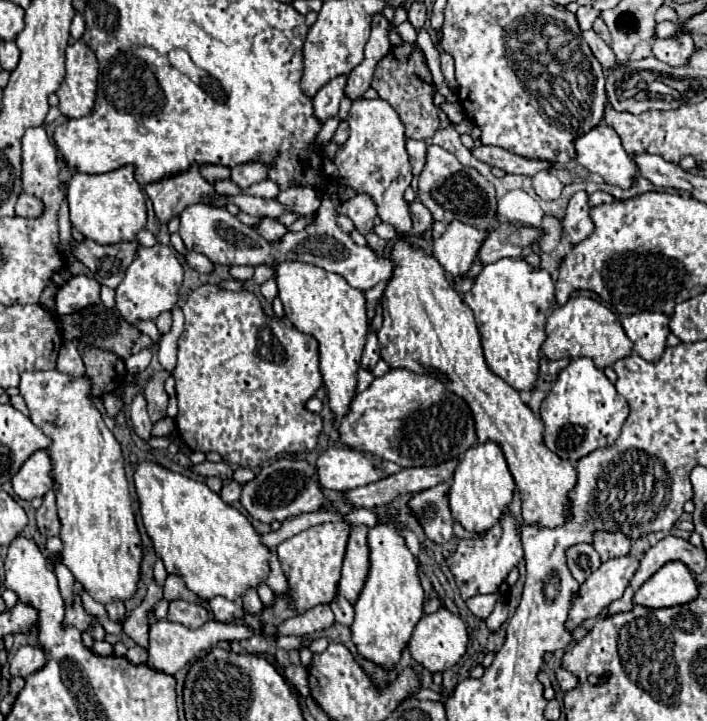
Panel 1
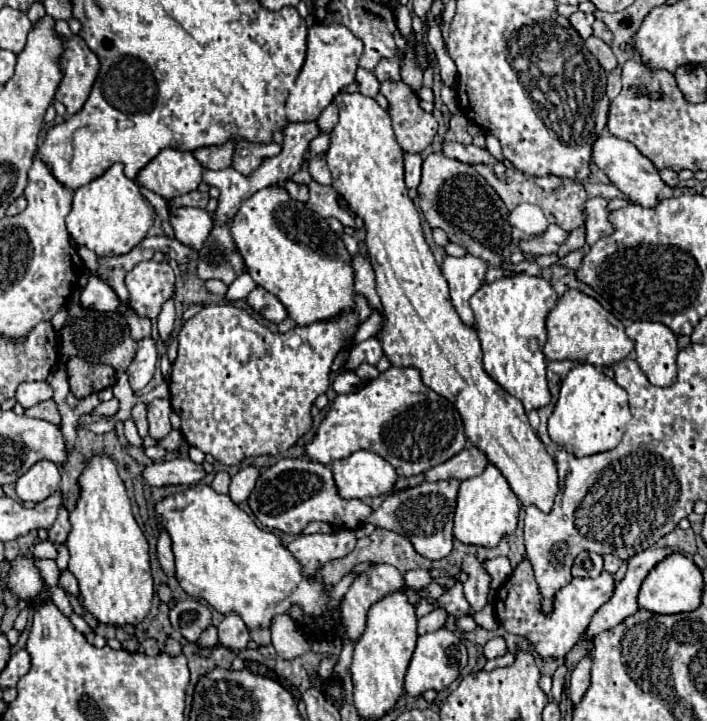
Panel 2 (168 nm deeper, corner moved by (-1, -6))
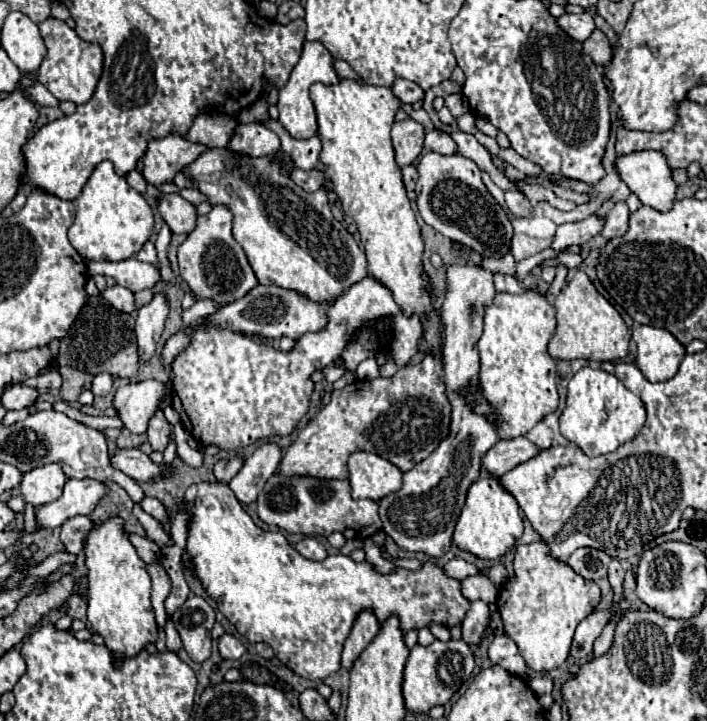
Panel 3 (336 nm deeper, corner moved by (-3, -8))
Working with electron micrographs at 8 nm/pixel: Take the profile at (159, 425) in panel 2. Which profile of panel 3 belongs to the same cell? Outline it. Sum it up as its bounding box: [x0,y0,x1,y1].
[146,410,170,452]

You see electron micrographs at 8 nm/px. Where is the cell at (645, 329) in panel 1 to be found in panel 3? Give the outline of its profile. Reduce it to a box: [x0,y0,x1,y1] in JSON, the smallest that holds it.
[634,326,686,382]

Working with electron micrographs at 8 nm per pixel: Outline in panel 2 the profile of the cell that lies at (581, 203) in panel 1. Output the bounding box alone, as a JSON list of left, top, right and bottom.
[584,198,612,244]

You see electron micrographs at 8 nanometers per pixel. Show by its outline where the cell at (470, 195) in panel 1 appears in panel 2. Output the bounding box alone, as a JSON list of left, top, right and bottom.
[418,154,512,266]

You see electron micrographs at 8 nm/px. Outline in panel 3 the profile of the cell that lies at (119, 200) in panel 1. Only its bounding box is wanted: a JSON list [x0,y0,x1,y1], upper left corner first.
[68,162,154,262]

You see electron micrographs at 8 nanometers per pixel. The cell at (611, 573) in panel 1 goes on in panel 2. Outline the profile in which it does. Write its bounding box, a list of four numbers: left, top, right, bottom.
[494,560,614,660]

